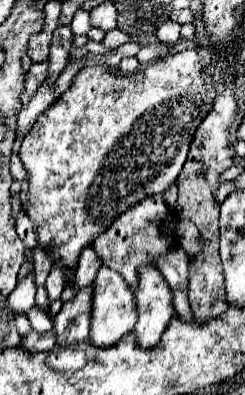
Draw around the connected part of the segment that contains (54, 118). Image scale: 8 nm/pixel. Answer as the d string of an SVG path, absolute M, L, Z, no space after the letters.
M212 45L192 47L124 77L110 73L104 65L86 65L76 73L66 93L36 119L30 135L22 141L20 159L28 171L26 215L34 225L36 247L54 259L46 279L50 301L60 299L60 293L68 285L64 269L76 269L82 249L88 247L96 235L108 229L108 225L126 209L150 195L164 193L168 185L178 179L198 125L212 111L216 93L224 89L220 87L224 75L220 75L218 69L210 69L216 57Z

